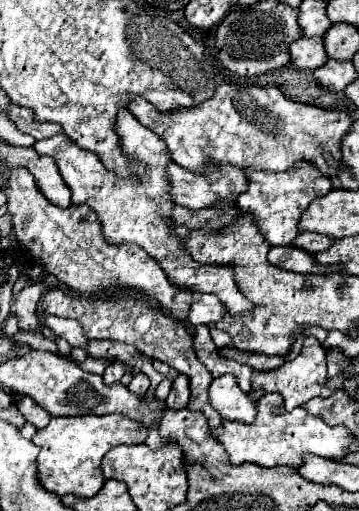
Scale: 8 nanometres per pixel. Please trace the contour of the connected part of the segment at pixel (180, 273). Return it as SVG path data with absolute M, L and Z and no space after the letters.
M121 110L117 116L117 134L123 144L123 152L147 164L145 178L119 178L115 172L101 166L101 160L92 152L73 144L65 134L53 136L45 142L35 142L35 150L39 154L53 156L59 172L73 194L73 204L87 204L99 218L101 228L107 240L121 244L121 242L135 242L141 246L151 258L161 262L161 268L169 276L169 280L177 286L185 286L197 292L211 292L219 296L221 302L229 308L231 314L243 314L253 310L253 302L249 302L235 284L235 270L233 266L219 266L219 264L199 264L195 262L183 246L183 240L173 232L173 218L171 212L175 202L171 198L171 186L167 176L167 164L173 160L165 142L153 134L147 126L139 124L137 118L129 110Z

